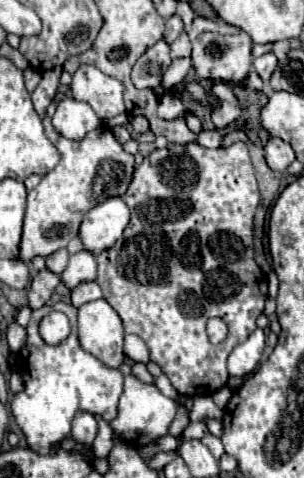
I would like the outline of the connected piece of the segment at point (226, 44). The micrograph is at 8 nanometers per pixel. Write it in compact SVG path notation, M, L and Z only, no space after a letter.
M195 17L193 27L189 31L191 43L193 43L193 67L195 73L201 79L211 79L211 81L223 81L231 85L241 85L247 81L247 75L251 71L251 47L253 41L251 37L233 25L227 25L221 19L207 19L207 17Z

